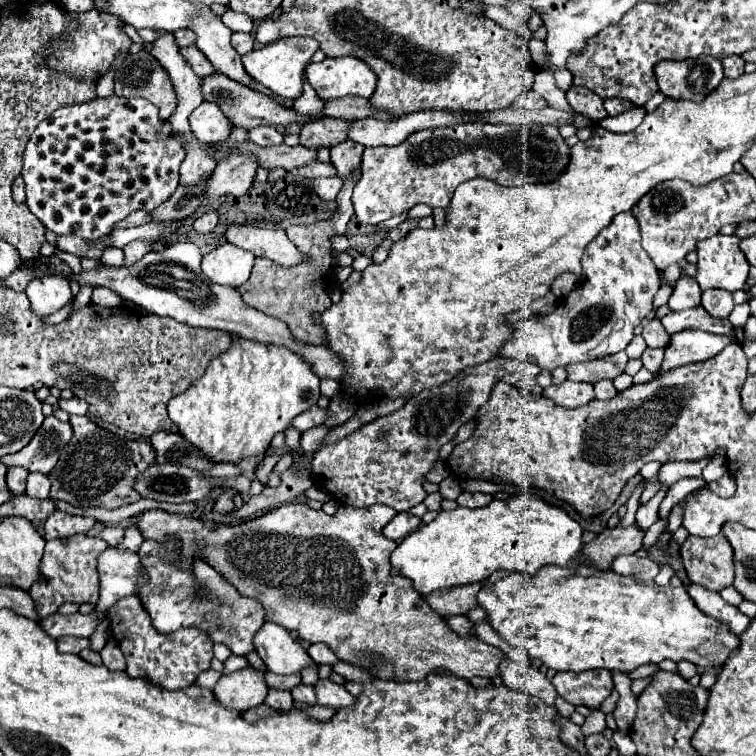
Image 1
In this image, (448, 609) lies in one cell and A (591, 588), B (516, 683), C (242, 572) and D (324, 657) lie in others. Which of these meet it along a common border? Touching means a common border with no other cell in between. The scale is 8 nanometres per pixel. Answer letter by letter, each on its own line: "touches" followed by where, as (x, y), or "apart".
A: touches (478, 593)
B: apart
C: touches (431, 608)
D: apart

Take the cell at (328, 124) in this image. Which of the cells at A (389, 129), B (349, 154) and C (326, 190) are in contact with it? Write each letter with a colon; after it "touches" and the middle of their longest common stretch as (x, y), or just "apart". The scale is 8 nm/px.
A: touches (349, 129)
B: touches (338, 143)
C: apart

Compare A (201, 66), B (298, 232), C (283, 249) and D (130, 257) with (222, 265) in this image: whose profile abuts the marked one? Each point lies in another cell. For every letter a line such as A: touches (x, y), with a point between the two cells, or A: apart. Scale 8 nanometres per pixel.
A: apart
B: touches (249, 274)
C: touches (242, 248)
D: apart

